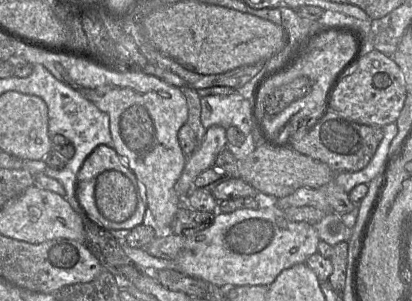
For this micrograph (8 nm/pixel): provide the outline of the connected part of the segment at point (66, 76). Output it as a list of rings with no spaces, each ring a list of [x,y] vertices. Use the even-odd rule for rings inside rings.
[[[24,46],[22,54],[27,62],[42,64],[56,79],[78,91],[109,116],[113,148],[145,186],[148,221],[160,233],[170,232],[172,221],[183,203],[175,192],[175,184],[187,161],[178,141],[178,132],[188,119],[187,101],[181,89],[141,70],[131,70],[127,62],[107,61],[87,54],[56,54],[28,46]]]

